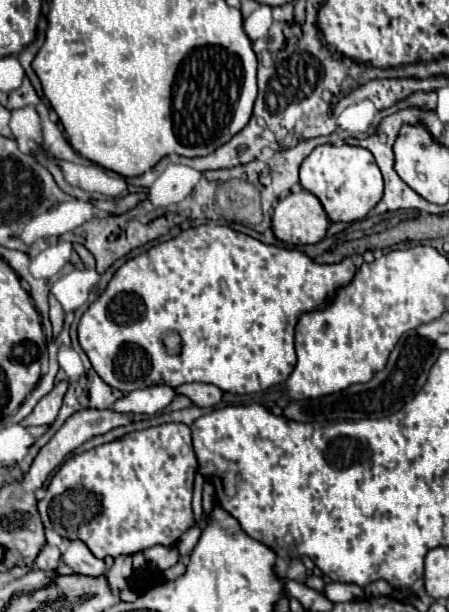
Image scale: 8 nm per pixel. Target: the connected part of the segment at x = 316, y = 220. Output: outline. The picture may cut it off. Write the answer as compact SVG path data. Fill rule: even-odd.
M304 189L280 199L272 213L272 231L278 241L288 245L320 243L328 227L330 219L322 203Z

